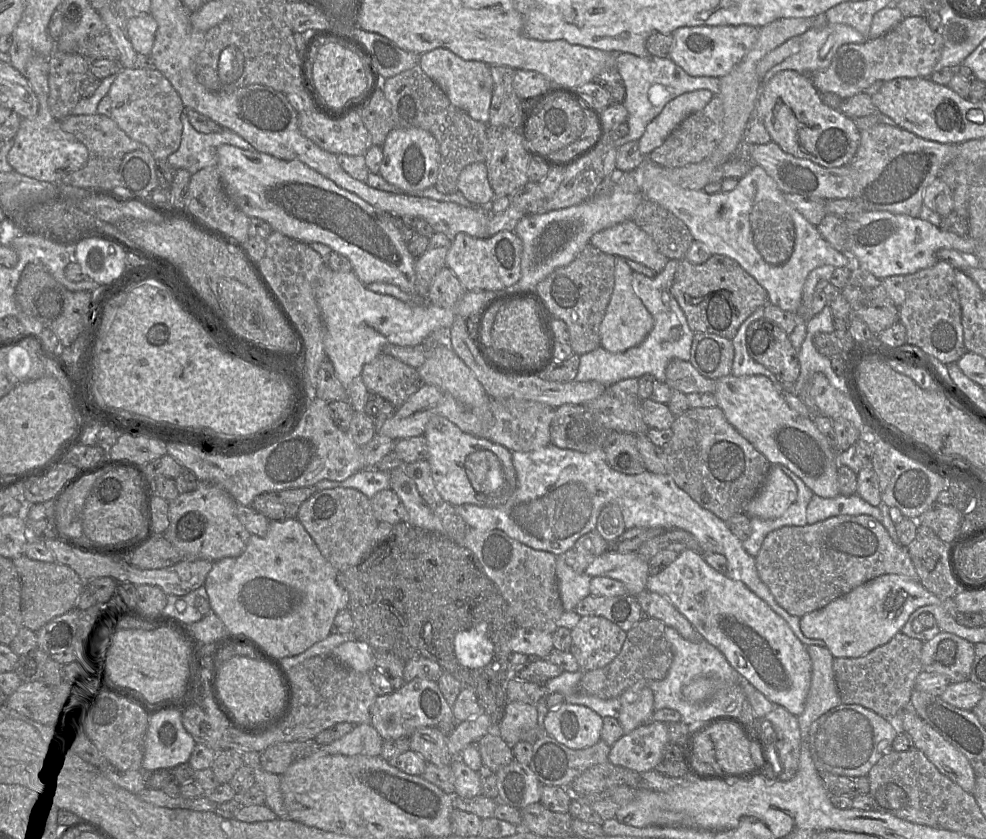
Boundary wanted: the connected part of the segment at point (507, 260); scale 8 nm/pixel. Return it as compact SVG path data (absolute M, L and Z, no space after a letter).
M501 230L488 238L458 233L452 238L446 266L457 276L466 291L503 291L521 278L522 241L515 231Z

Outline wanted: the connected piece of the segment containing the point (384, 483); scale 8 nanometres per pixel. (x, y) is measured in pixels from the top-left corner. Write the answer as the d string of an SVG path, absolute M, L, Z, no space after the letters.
M364 468L344 481L322 480L314 486L318 491L338 487L354 488L372 499L379 491L390 488L390 472Z

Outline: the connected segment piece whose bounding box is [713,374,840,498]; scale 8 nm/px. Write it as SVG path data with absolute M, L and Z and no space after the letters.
M729 374L716 380L713 394L717 400L717 406L722 409L727 421L762 453L771 465L787 467L817 496L833 498L840 494L835 450L817 429L813 417L804 417L792 410L784 399L784 394L775 388L769 378L763 375L733 376Z

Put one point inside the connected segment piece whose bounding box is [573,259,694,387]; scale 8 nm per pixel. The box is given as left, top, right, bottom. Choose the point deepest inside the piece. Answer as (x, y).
(671, 338)

